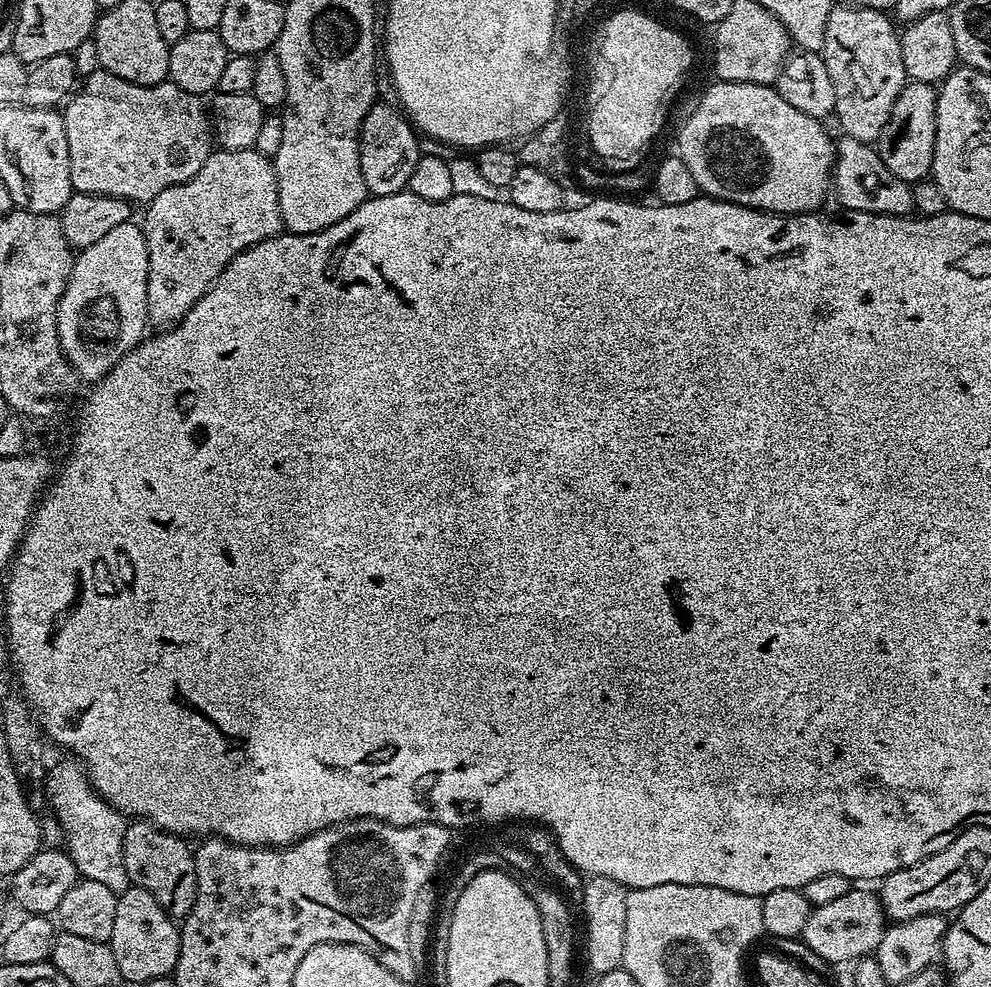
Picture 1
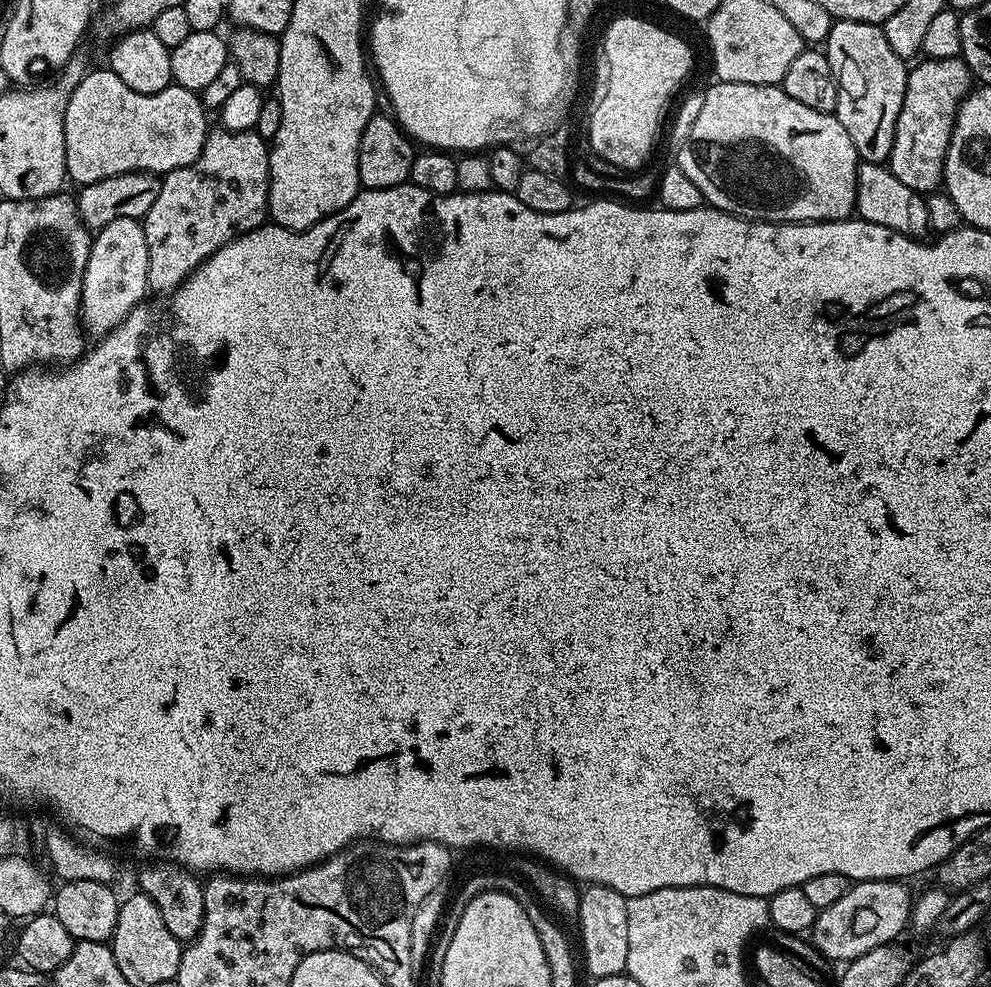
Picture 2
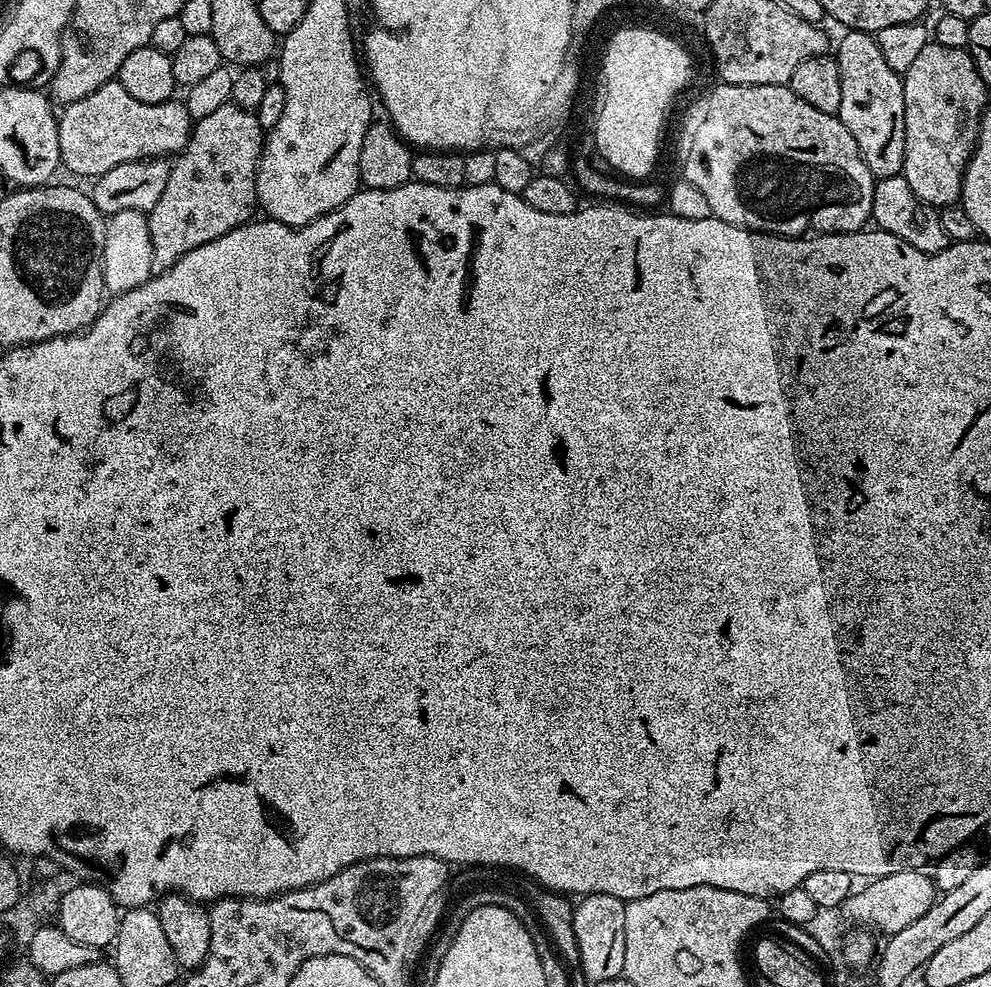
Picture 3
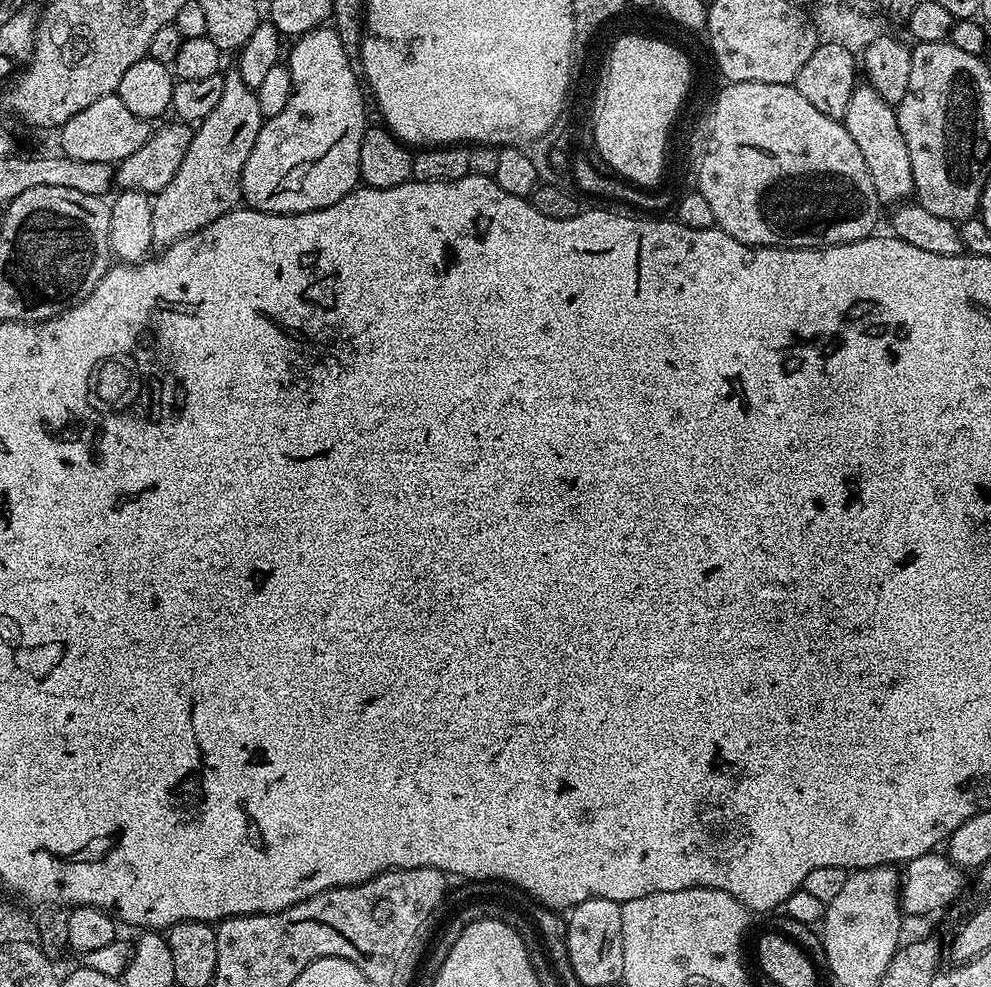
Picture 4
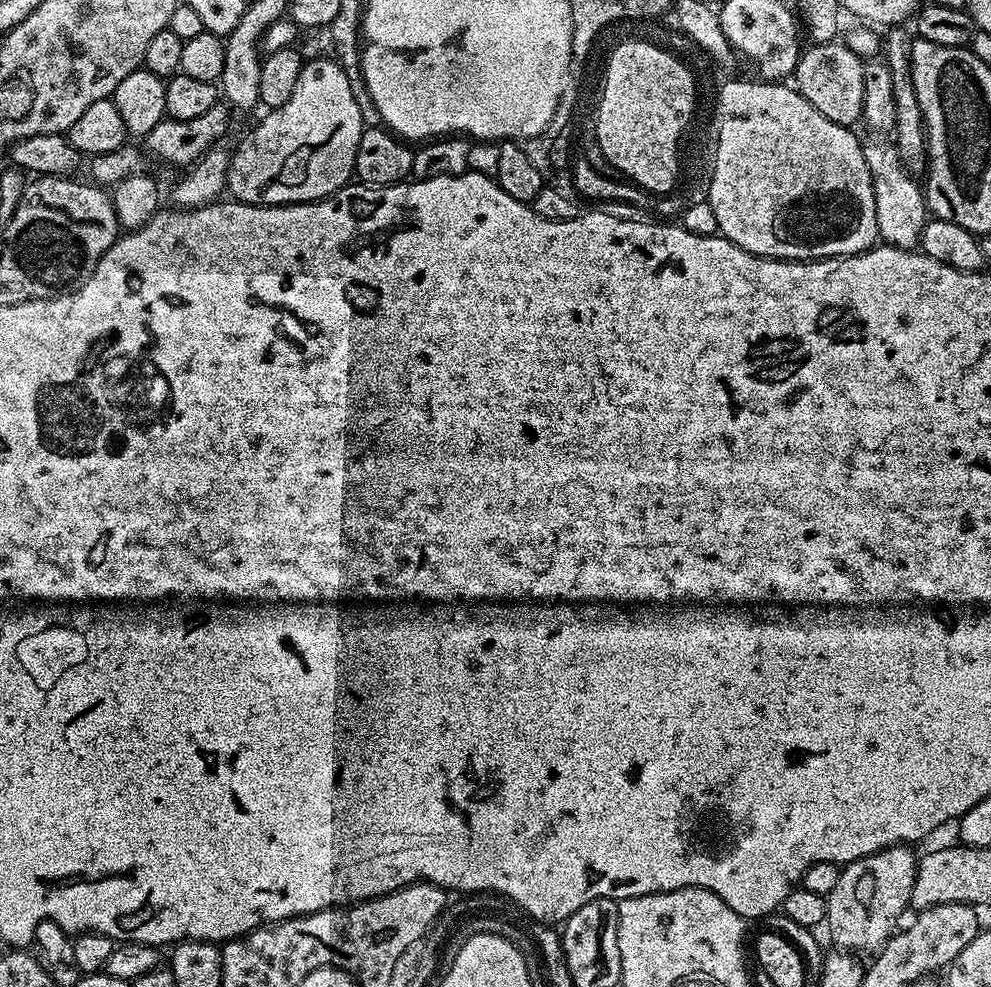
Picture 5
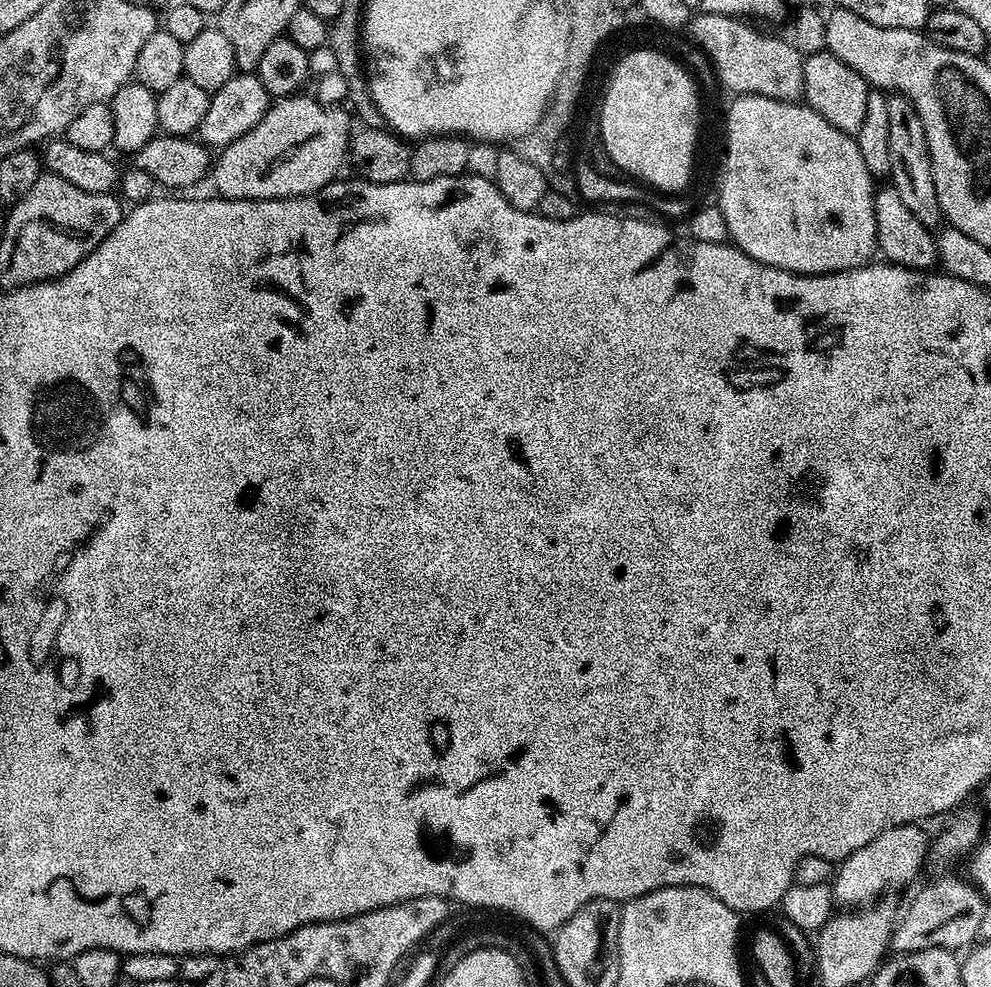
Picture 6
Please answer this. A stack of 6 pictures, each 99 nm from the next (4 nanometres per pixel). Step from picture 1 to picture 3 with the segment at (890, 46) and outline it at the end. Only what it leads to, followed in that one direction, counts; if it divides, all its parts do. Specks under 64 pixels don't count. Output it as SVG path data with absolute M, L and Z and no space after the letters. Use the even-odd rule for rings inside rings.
M851 30L843 34L845 36L834 51L842 78L842 102L838 113L840 120L846 130L850 130L854 142L858 142L862 162L866 162L873 177L901 175L906 146L906 102L901 73L886 66L886 58L882 58L882 52L878 50L875 35Z

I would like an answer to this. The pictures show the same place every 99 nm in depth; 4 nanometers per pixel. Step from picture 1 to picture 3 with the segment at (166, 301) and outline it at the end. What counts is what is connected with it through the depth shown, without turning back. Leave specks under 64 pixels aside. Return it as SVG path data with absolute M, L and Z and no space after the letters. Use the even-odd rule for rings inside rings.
M231 102L193 123L186 146L171 161L166 190L147 213L153 273L165 272L182 254L222 238L257 215L256 171L265 135L255 111Z

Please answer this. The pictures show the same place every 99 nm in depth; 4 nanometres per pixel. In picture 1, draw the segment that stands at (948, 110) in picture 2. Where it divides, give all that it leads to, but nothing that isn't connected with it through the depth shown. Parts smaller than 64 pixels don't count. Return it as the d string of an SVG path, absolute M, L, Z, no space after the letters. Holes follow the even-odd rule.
M918 82L905 83L904 89L890 110L890 118L882 130L878 141L878 151L882 162L886 162L890 174L898 174L908 184L929 179L934 162L934 138L936 137L936 94L935 84Z

